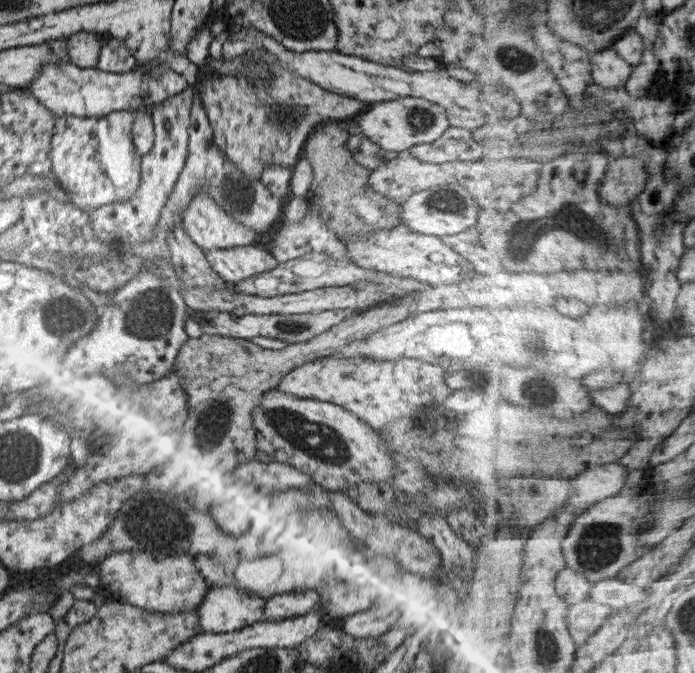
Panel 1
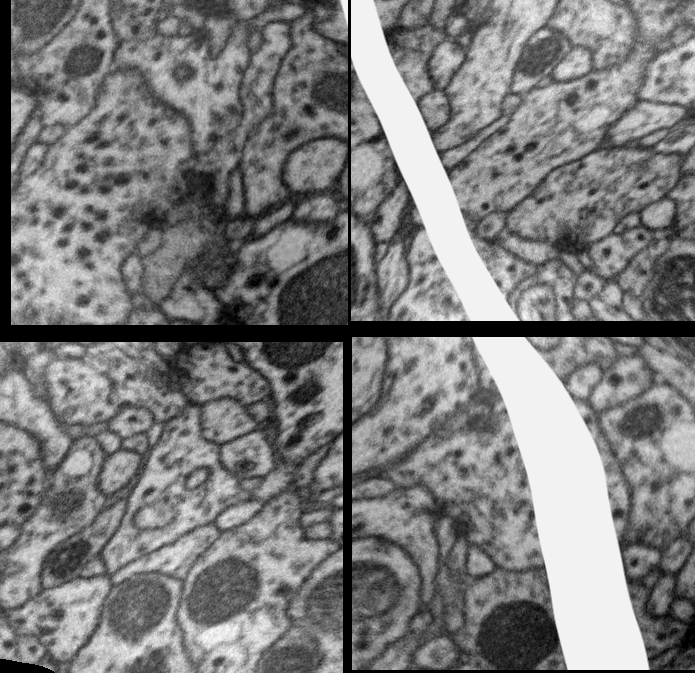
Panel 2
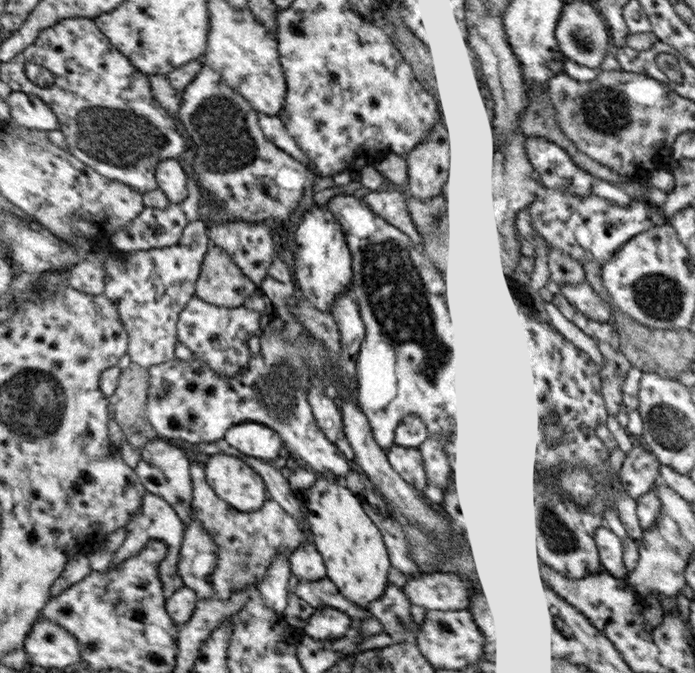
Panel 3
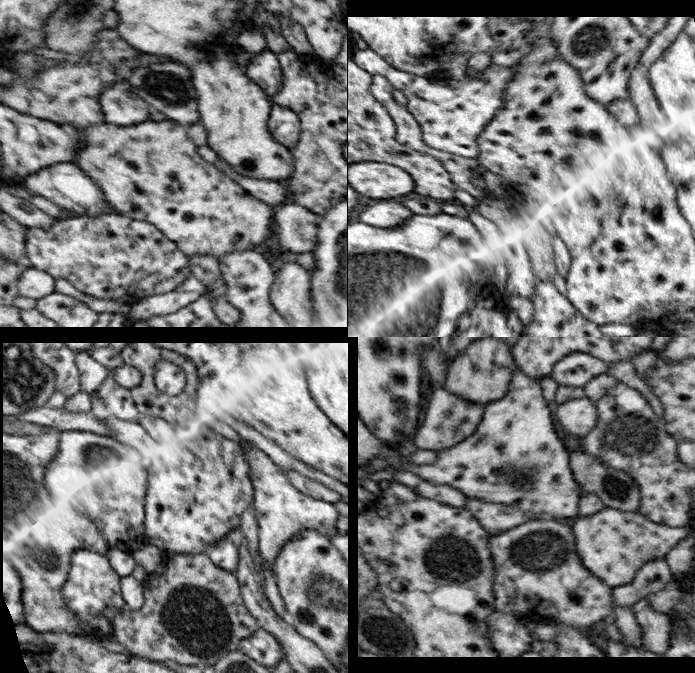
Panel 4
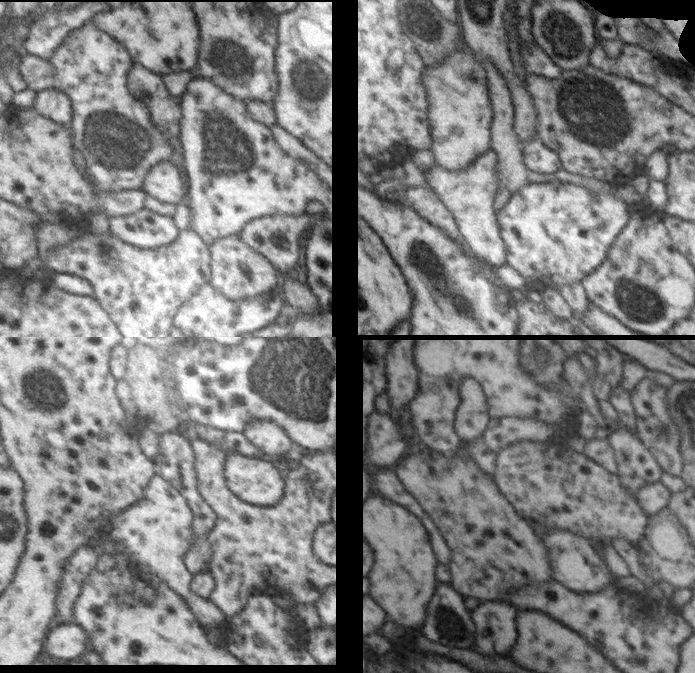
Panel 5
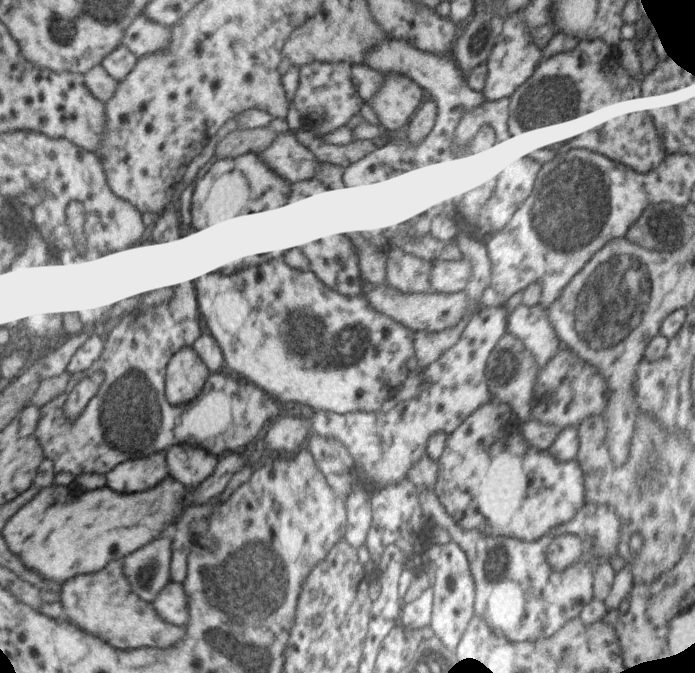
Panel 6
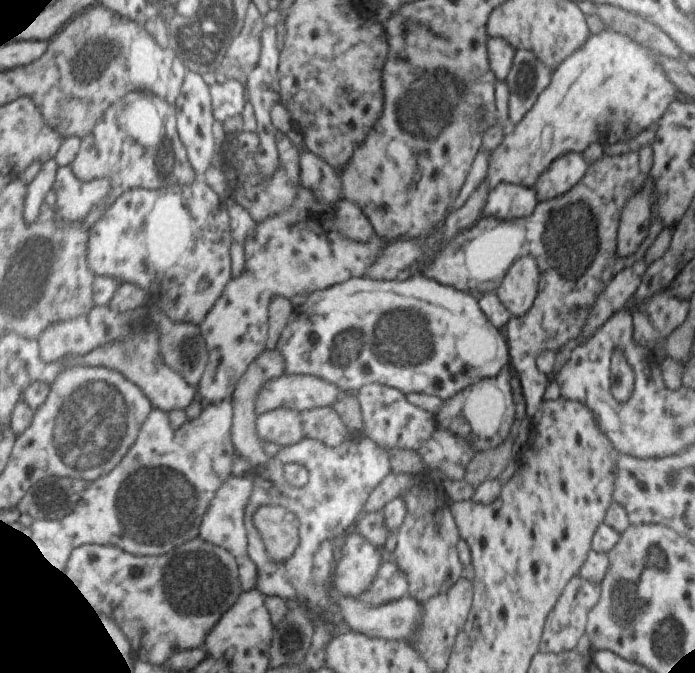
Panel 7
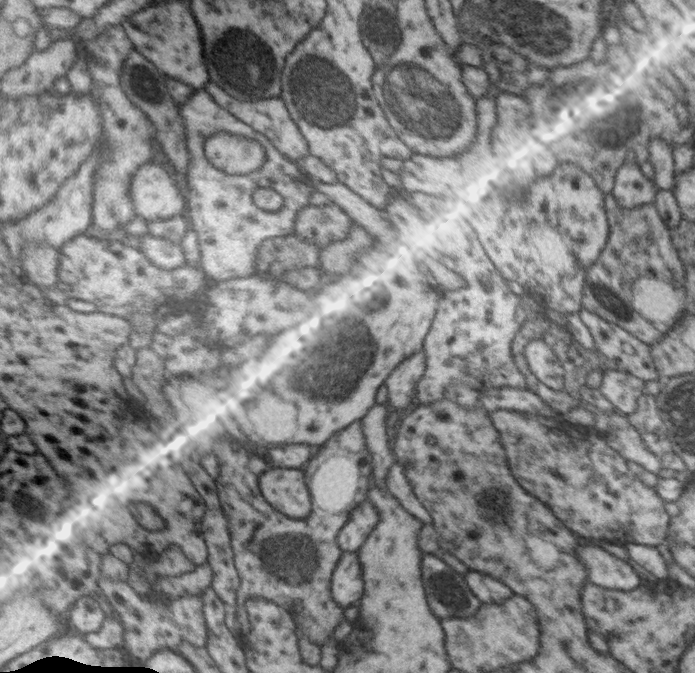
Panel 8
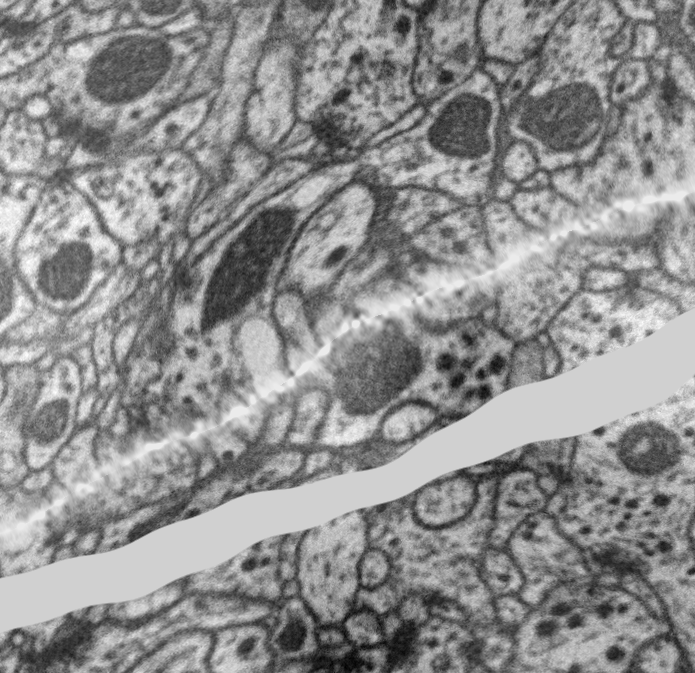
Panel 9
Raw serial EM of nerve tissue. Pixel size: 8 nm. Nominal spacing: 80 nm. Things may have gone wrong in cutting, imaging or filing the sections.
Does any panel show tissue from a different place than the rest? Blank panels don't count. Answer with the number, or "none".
1

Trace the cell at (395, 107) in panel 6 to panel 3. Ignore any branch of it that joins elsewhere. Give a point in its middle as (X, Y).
(172, 178)

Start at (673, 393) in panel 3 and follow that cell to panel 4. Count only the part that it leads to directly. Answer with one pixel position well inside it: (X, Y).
(49, 348)

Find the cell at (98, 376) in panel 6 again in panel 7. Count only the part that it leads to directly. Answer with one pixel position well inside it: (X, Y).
(686, 146)

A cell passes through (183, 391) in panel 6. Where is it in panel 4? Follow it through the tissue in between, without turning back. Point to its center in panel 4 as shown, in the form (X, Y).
(382, 180)

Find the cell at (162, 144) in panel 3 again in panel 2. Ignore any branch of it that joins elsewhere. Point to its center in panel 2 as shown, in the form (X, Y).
(71, 504)

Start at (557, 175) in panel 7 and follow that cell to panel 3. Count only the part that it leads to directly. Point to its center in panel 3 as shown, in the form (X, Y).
(325, 624)

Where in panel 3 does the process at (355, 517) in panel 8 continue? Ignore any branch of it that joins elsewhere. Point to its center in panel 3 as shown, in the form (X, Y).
(306, 564)

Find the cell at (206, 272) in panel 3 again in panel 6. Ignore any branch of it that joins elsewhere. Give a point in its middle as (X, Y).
(408, 274)

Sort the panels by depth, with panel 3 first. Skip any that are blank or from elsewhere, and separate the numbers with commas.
3, 9, 5, 4, 2, 8, 7, 6

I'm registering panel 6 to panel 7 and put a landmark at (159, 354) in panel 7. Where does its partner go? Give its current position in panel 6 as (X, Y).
(530, 368)

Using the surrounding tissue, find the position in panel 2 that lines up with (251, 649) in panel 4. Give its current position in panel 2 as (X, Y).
(455, 658)

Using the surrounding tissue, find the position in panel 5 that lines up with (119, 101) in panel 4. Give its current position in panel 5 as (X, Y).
(498, 626)

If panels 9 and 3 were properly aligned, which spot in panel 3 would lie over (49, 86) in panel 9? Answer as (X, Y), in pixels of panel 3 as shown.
(679, 125)

